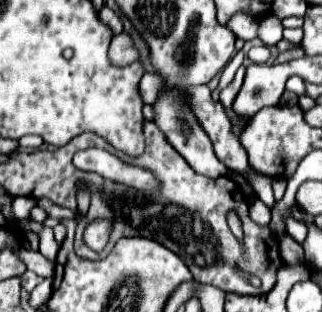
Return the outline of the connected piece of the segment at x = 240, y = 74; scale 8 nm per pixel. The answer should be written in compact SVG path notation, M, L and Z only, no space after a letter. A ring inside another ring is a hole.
M242 65L238 71L236 71L236 77L232 79L232 83L220 93L220 101L222 101L222 105L226 107L226 111L230 111L232 109L232 103L234 103L234 97L238 95L238 91L240 91L240 87L242 87L242 81L244 81L244 71L246 71L246 67Z

